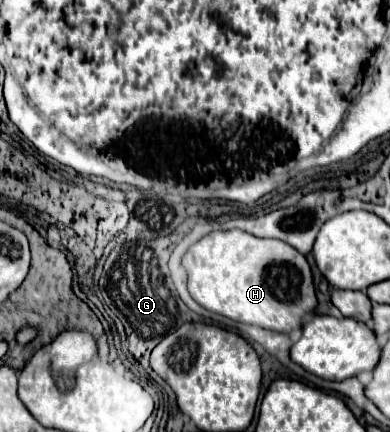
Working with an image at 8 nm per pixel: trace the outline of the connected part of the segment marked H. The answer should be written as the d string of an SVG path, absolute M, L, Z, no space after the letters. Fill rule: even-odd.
M240 229L210 231L184 253L182 265L188 273L188 293L192 295L192 299L204 309L238 323L256 325L278 333L290 333L294 329L300 329L302 315L310 313L316 307L312 273L306 257L292 245L278 239L260 239Z

